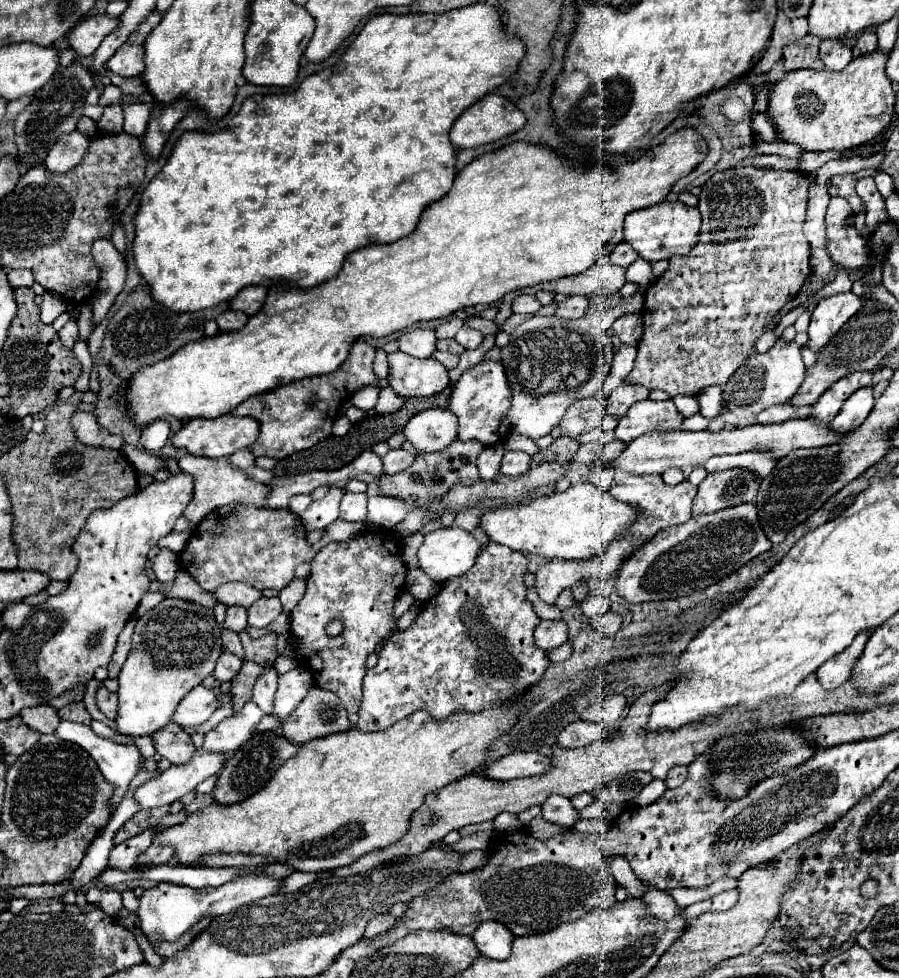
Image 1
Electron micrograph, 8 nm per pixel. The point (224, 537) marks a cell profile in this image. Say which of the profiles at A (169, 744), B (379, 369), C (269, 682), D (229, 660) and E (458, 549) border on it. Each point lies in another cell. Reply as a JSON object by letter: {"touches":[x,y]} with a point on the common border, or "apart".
{"A":"apart","B":"apart","C":"apart","D":"apart","E":"apart"}

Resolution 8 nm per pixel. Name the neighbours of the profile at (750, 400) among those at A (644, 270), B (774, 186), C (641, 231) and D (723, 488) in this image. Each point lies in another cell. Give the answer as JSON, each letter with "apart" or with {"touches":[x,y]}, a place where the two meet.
{"A":"apart","B":{"touches":[737,369]},"C":"apart","D":"apart"}

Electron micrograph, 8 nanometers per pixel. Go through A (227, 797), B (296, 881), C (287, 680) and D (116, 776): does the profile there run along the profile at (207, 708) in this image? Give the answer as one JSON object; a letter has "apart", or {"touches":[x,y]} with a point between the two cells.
{"A":"apart","B":"apart","C":"apart","D":"apart"}

